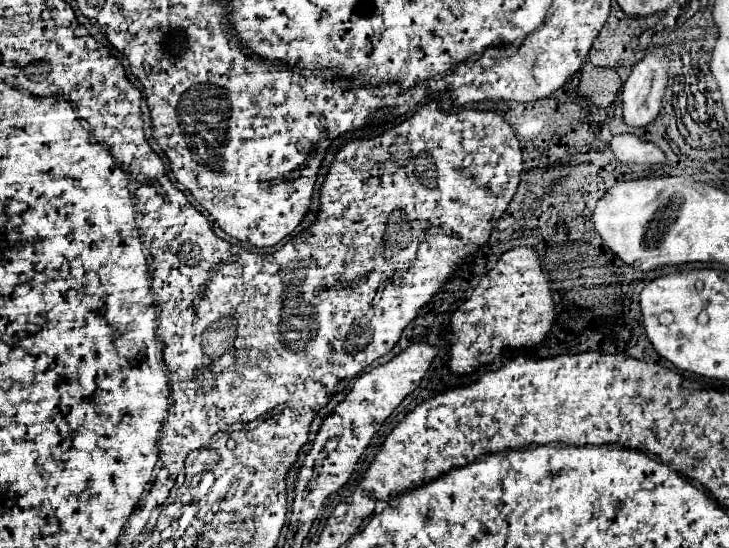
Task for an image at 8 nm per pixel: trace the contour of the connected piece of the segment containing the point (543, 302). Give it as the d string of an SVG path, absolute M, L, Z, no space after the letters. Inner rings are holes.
M527 246L509 250L499 258L497 266L479 280L471 298L465 299L451 316L451 372L471 374L497 368L501 366L501 350L539 344L551 330L553 322L553 298L535 250Z

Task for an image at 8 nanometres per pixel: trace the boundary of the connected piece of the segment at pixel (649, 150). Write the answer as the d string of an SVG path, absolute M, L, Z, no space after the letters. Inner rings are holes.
M619 134L611 140L609 148L613 150L615 158L625 164L663 164L665 154L653 142L645 142L635 134Z

